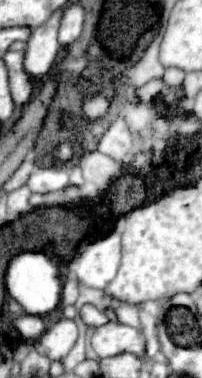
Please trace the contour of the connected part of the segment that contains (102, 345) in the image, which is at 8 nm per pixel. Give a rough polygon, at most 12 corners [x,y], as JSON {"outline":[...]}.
{"outline":[[112,321],[94,331],[102,359],[118,353],[146,357],[140,333]]}

